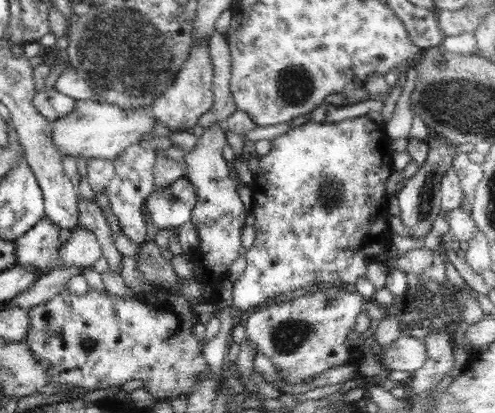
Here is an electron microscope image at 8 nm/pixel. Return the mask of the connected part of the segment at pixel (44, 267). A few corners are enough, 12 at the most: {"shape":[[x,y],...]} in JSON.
{"shape":[[45,215],[16,241],[16,264],[42,275],[60,261],[58,226]]}

